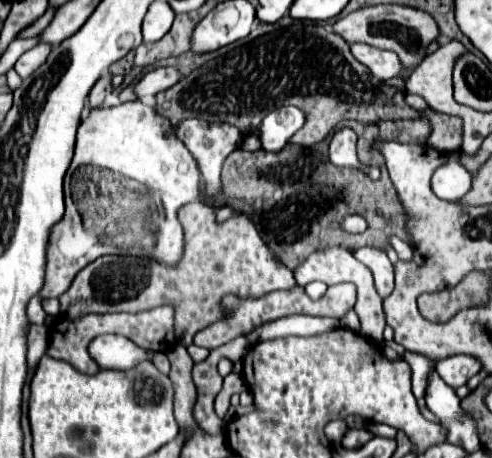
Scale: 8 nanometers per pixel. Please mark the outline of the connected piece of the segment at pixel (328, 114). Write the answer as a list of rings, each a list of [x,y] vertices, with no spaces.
[[[283,16],[275,24],[259,24],[247,38],[239,40],[227,54],[183,76],[173,88],[155,96],[155,110],[173,124],[185,118],[229,122],[243,132],[259,126],[259,120],[277,106],[293,104],[307,112],[307,124],[291,142],[311,146],[321,142],[341,120],[381,122],[427,118],[431,124],[429,146],[439,152],[461,148],[459,116],[439,114],[431,108],[415,110],[405,102],[405,92],[375,78],[349,50],[349,44],[325,26],[311,20]]]

